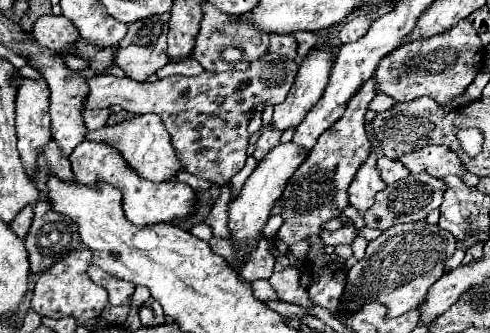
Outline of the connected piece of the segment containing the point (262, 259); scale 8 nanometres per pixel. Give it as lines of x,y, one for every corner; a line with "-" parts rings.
261,239
261,245
251,253
249,261
245,263
245,269
241,269
241,279
247,281
249,285
257,279
269,279
274,271
275,257
267,249
267,239

